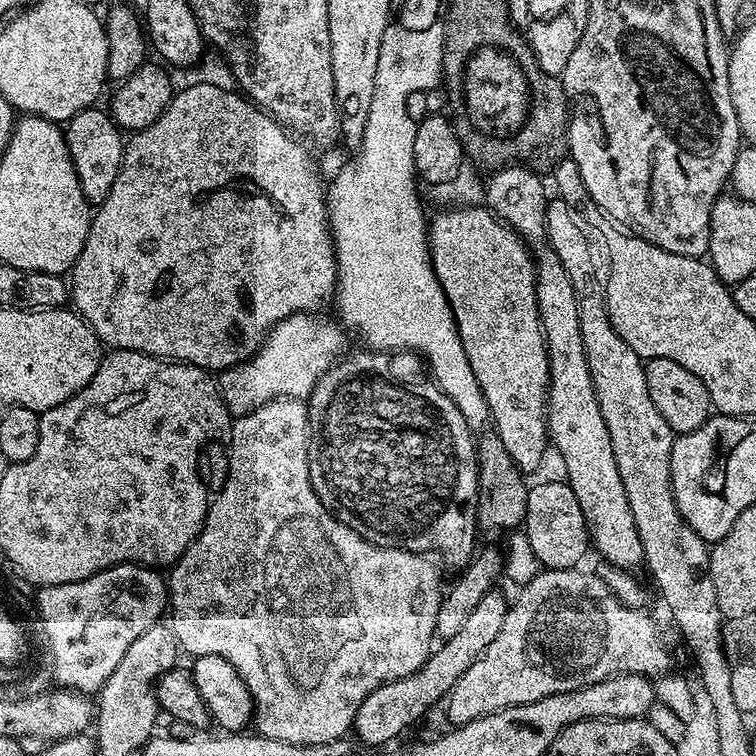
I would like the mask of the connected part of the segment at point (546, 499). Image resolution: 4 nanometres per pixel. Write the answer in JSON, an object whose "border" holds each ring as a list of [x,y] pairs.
{"border":[[[563,479],[544,480],[541,484],[532,484],[528,490],[528,501],[526,502],[526,514],[522,531],[534,554],[538,554],[538,562],[545,568],[571,568],[575,569],[576,564],[587,552],[590,552],[590,537],[588,534],[588,523],[582,514],[582,506],[578,506],[578,498],[574,498],[574,490]]]}

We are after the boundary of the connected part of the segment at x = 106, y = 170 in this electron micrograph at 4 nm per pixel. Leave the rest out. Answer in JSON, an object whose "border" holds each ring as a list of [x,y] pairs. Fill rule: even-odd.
{"border":[[[93,106],[74,114],[66,122],[63,129],[64,141],[70,150],[70,158],[74,162],[74,170],[78,174],[78,186],[82,186],[82,194],[89,205],[98,206],[106,202],[106,194],[110,194],[110,186],[114,186],[114,178],[118,178],[120,165],[124,162],[125,137],[115,120],[100,106]]]}

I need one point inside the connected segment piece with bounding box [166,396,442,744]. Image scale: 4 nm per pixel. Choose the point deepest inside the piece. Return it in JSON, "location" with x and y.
{"location":[314,618]}

